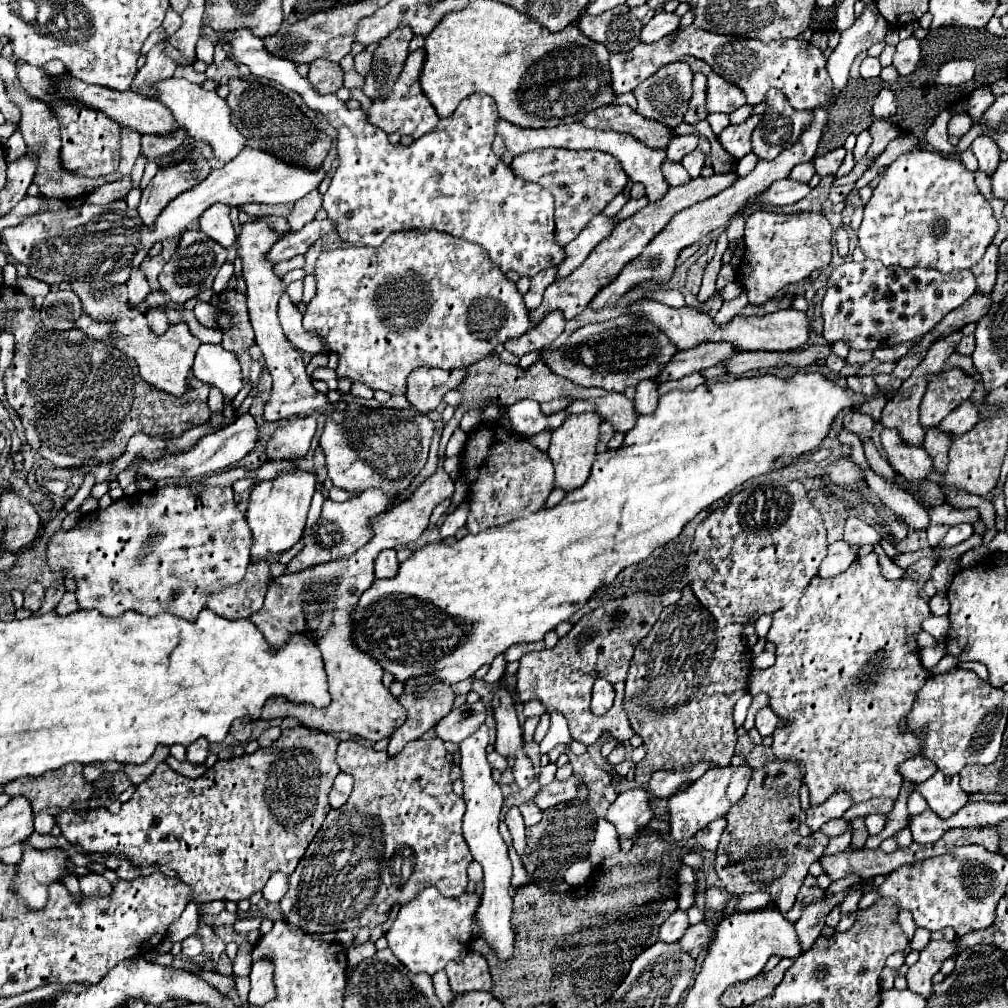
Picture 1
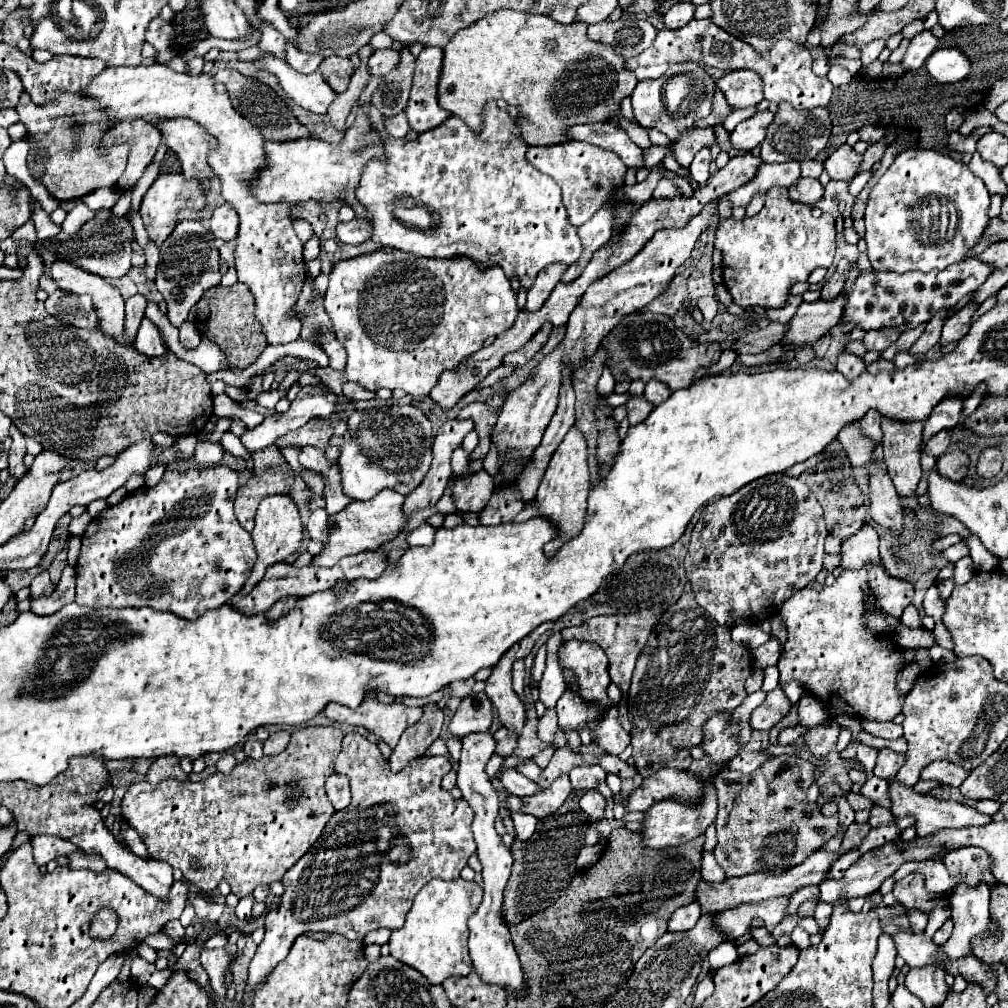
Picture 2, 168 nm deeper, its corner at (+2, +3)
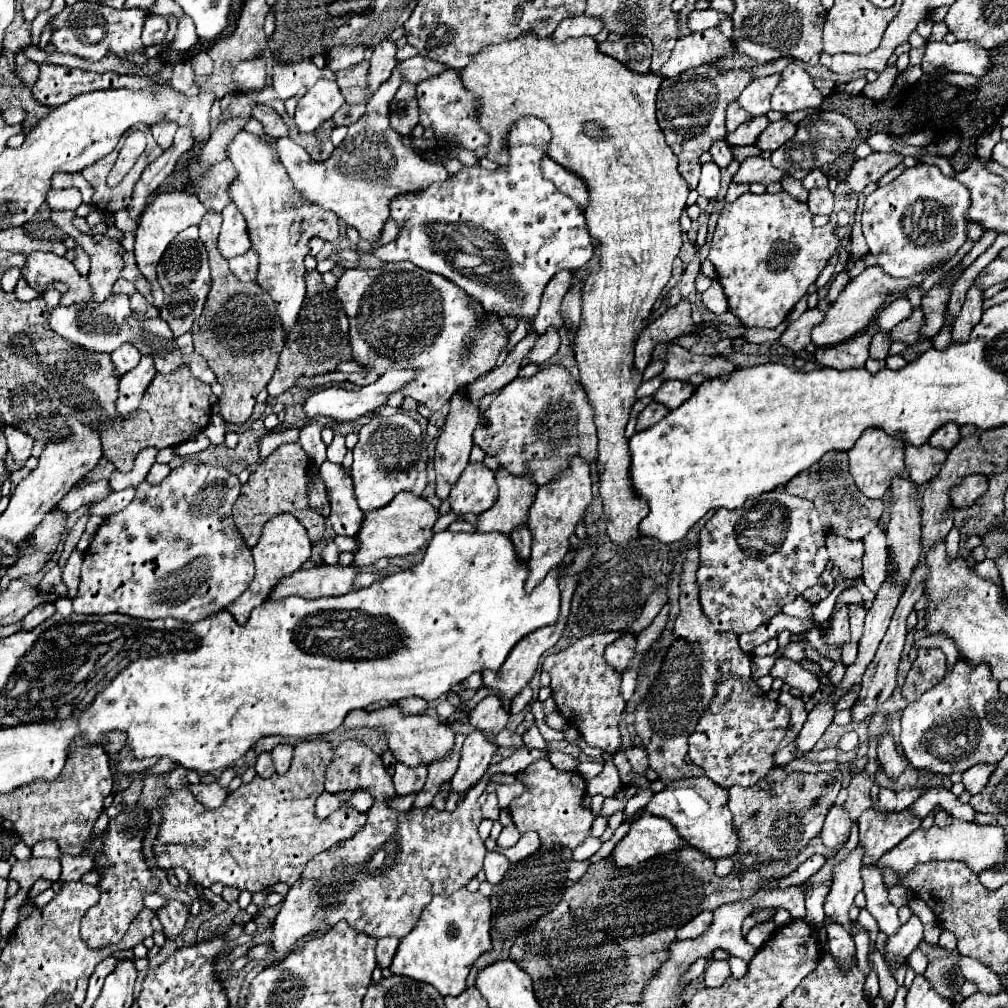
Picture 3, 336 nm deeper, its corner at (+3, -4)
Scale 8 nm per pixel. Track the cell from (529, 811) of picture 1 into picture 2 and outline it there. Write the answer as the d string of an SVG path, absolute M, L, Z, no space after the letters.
M514 812L512 814L512 820L514 820L514 826L516 826L516 840L528 840L534 830L536 830L536 816L530 816L530 814L524 814L524 812Z

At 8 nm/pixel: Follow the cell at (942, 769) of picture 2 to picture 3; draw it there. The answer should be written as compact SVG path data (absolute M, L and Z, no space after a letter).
M977 763L975 767L967 769L963 773L963 785L967 791L981 793L985 789L985 783L989 783L989 775L993 775L993 771L997 769L997 765L987 765L987 763Z

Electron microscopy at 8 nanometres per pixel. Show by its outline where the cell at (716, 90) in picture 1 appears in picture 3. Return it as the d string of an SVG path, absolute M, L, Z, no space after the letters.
M779 73L769 75L769 77L757 77L755 81L751 81L743 89L743 93L741 93L741 97L737 101L753 117L765 115L765 113L769 113L769 99L771 99L771 93L775 91L777 83L781 83L781 75Z

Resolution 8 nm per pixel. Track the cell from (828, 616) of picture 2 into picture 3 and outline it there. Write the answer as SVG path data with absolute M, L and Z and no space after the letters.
M847 605L841 607L839 611L835 611L833 619L829 623L831 623L831 629L827 633L823 633L823 639L827 643L837 643L837 645L847 643L849 641L849 611L847 611Z

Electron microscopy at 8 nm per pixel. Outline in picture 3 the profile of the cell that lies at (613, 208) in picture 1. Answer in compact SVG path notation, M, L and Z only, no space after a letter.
M717 141L717 143L709 149L709 153L713 155L715 163L717 163L721 169L725 169L725 167L733 161L733 151L731 151L731 147L729 147L725 141Z

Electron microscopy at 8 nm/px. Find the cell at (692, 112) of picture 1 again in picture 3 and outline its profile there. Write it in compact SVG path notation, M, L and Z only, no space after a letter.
M733 101L729 107L727 107L727 131L735 131L739 125L751 121L753 117L737 103Z

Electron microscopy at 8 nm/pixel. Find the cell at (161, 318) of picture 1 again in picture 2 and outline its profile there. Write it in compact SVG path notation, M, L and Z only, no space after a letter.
M148 318L142 320L142 324L138 328L138 336L136 336L136 344L134 346L144 356L162 356L162 354L168 352L166 346L162 344L162 340L160 340L158 326L152 320L148 320Z

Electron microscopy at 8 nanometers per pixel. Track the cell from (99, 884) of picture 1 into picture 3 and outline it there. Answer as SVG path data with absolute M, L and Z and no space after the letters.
M105 833L95 841L95 845L93 845L91 853L85 853L85 855L79 855L79 857L69 857L69 855L63 855L63 857L61 857L63 871L61 871L59 883L79 881L87 871L91 871L91 869L93 869L93 859L95 859L95 853L101 849L103 837L105 837Z

